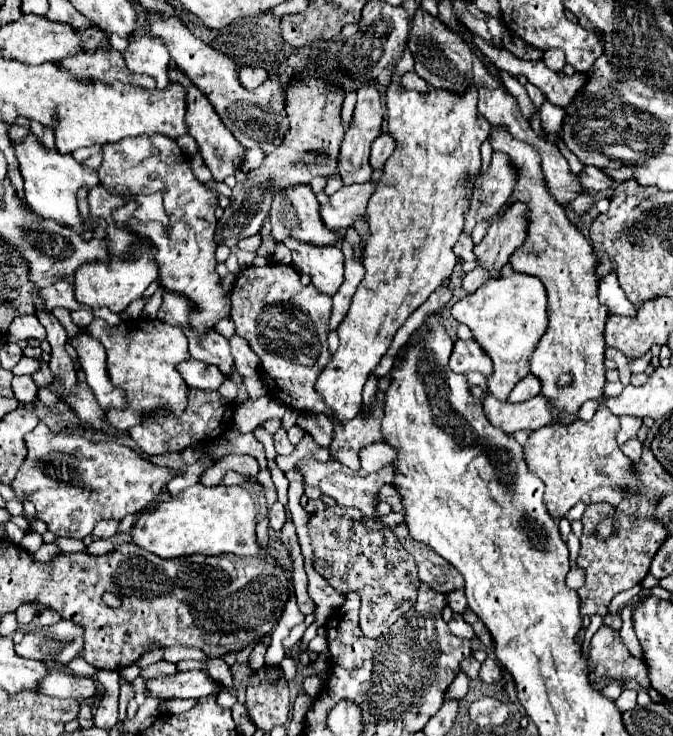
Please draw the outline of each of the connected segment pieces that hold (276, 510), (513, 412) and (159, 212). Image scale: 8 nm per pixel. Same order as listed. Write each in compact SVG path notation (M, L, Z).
M276 502L272 506L272 510L270 510L270 528L274 532L280 532L282 526L284 526L284 522L286 522L286 508L280 502Z
M486 392L486 398L482 402L486 418L498 428L502 428L508 434L514 434L518 430L538 430L554 420L552 412L546 406L546 400L542 396L528 398L526 402L500 402L490 392Z
M150 194L150 196L140 196L138 198L138 210L134 212L134 216L142 222L150 222L150 220L160 220L164 226L168 222L166 212L162 208L162 196L160 194Z

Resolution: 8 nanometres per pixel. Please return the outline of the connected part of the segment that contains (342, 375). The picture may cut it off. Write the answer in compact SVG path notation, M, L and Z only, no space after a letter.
M392 76L392 82L388 84L388 92L386 92L386 108L388 108L388 132L396 138L396 150L394 154L388 158L388 162L384 164L384 174L380 176L380 184L376 188L376 192L372 194L370 198L370 204L368 204L368 226L370 226L370 238L366 240L366 246L364 246L364 268L366 268L366 276L364 280L358 284L358 290L352 298L352 304L350 304L350 310L348 314L344 316L342 324L338 326L338 334L340 334L340 346L338 350L334 352L332 360L326 364L326 368L322 370L322 374L318 376L318 382L316 382L316 390L320 396L324 396L324 402L334 410L334 416L338 420L350 420L354 418L358 412L360 412L360 406L362 406L362 388L368 380L368 374L378 366L380 358L386 354L394 334L398 332L398 328L406 322L406 318L420 306L426 302L426 298L442 284L444 278L448 278L458 262L458 256L454 254L454 244L462 232L462 226L464 226L464 214L466 214L466 208L470 206L470 190L474 190L474 178L480 174L480 146L482 142L488 138L492 126L490 122L486 122L486 118L482 118L482 114L478 114L478 90L474 90L474 86L470 86L470 90L462 92L462 94L454 94L450 90L434 90L430 88L428 92L418 92L418 90L406 90L400 86L400 76Z

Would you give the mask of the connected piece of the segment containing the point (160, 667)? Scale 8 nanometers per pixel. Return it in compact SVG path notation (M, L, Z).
M160 660L148 668L142 670L142 676L144 678L158 678L158 676L170 676L176 672L176 664L174 662L166 662L166 660Z

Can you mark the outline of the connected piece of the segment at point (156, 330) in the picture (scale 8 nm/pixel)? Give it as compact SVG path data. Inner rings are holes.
M96 318L88 330L106 348L110 380L124 388L130 400L128 410L120 410L118 414L106 412L110 426L118 430L130 430L130 426L138 426L138 422L142 422L142 414L154 414L154 410L170 410L170 414L182 414L182 410L186 410L188 386L176 372L178 362L190 360L188 338L182 330L160 320L142 318L122 322L120 326L110 326L102 318Z

